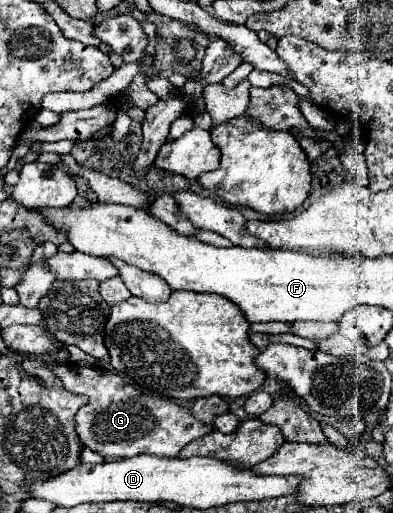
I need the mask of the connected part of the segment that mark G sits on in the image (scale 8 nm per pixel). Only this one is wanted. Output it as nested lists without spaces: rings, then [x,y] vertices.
[[[46,363],[48,369],[64,383],[70,393],[86,395],[90,401],[74,415],[76,433],[84,447],[100,453],[102,457],[136,457],[150,453],[158,457],[176,457],[178,451],[192,439],[198,439],[212,431],[212,427],[196,421],[188,407],[182,407],[170,399],[146,395],[132,385],[124,383],[122,377],[102,367],[81,366],[73,363]]]

